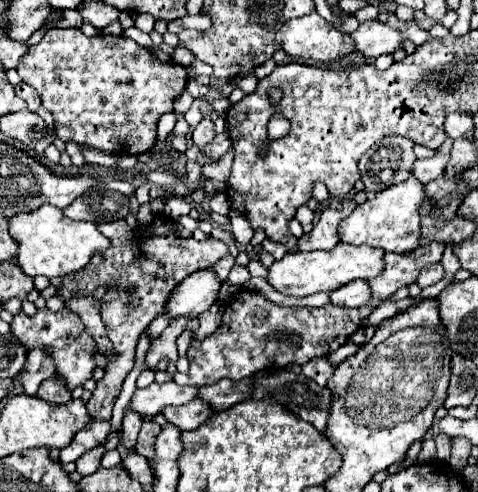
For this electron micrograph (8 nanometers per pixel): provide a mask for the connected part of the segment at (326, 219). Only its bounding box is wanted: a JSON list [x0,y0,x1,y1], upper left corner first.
[299,198,355,250]

